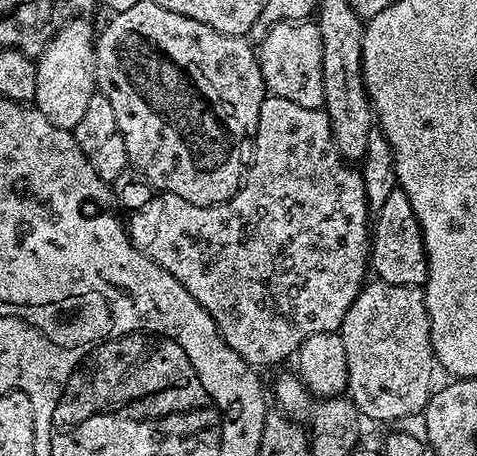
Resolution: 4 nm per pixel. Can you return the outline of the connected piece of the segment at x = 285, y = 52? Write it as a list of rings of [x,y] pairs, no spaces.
[[[317,21],[277,22],[266,31],[256,53],[262,79],[266,81],[266,89],[273,97],[292,100],[292,104],[300,104],[300,108],[321,110],[325,107],[324,48]]]

